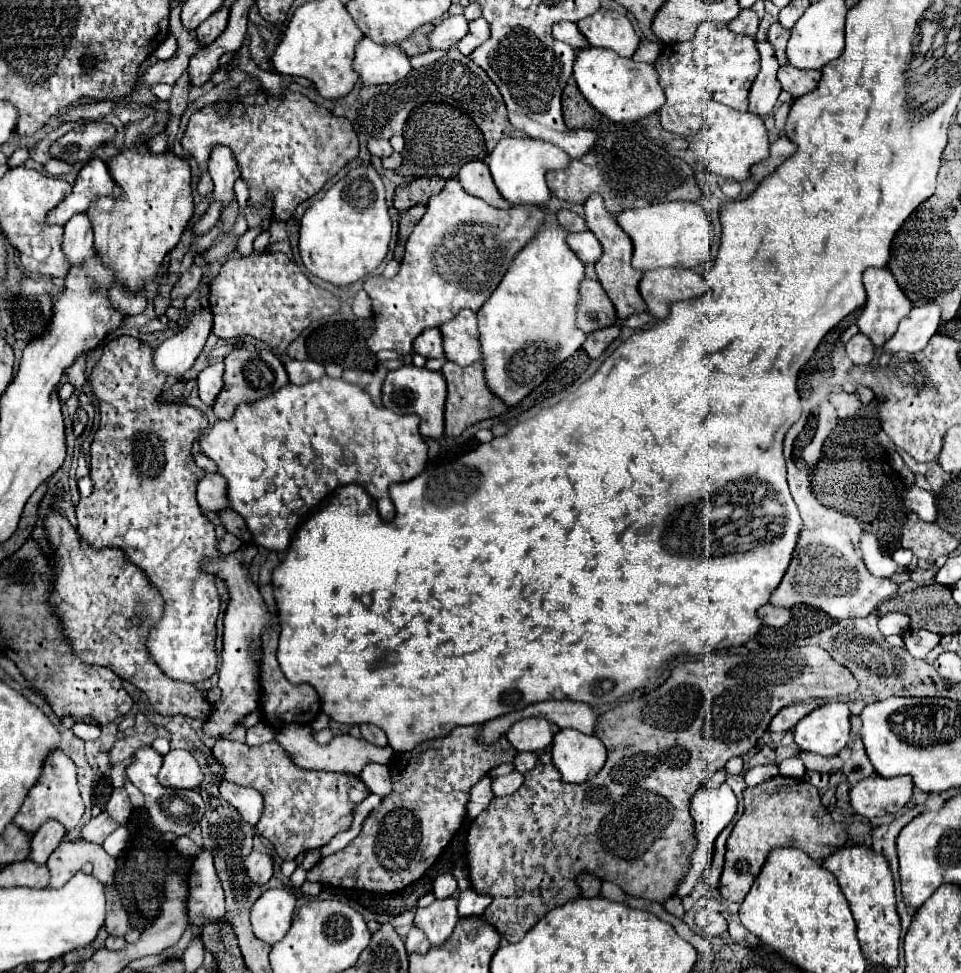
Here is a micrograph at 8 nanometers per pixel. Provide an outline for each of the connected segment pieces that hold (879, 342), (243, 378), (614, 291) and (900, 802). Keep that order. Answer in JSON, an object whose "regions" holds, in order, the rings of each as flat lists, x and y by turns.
{"regions":[[[867,268,865,274,863,274,863,284,865,284,865,290,867,290,867,302,865,302,863,312,857,320,859,332,867,334,873,340,875,346,883,346,895,334,899,320,903,320,911,312,913,306,911,306,909,298,897,286,889,268]],[[241,346,225,356,223,382,225,382,225,386,223,386,221,394,217,396,213,410,219,420,229,420,241,402,255,402,255,400,269,396,269,394,277,392,279,388,283,388,289,382,289,378,287,378,287,372,285,372,281,360,275,354,271,354,269,350,257,350,253,346,249,346,249,348]],[[593,194,587,202,585,202,585,222,587,222,587,228,597,236,597,240,601,242,601,248,603,248,603,254,601,258,595,262,595,272,599,276,599,282,603,286,603,290,607,292,607,296,611,298,613,306,615,306,615,312,617,312,617,318,625,320,629,318,631,314,641,314,647,310,647,304,645,300,641,298,639,294,639,280,641,280,641,270,635,270,631,266,631,254,633,254,633,246,631,246,631,240,629,236,619,228,619,224,615,222,615,216,609,214,603,206,603,198]],[[873,774,857,782,851,792,851,806,865,818,897,814,913,796,913,780,905,776,881,778]]]}

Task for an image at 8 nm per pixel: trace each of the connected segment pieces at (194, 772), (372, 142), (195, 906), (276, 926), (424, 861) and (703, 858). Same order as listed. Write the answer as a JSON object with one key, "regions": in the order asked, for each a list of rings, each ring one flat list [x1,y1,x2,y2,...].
{"regions":[[[171,750,163,756,157,780,165,788,197,788,201,784,201,768,187,750]],[[369,138,367,148,369,148,369,152,371,152,373,156,379,156,379,158,391,156,391,152,393,152,389,140,385,140,385,138]],[[201,850,193,862,189,876,189,920,197,926,203,926,207,920,225,918,225,898,223,888,213,868,213,854]],[[289,888,263,892,251,908,251,926,255,936,271,946,279,942,291,928,295,902,297,898]],[[459,726,445,738,415,746,409,754,395,754,389,762,395,790,369,814,363,832,339,854,317,862,307,880,369,892,397,892,417,882,451,842,467,814,469,792,491,768,511,762,517,754,507,738,497,744,477,742,479,726]],[[723,782,719,788,709,788,709,786,701,786,693,798,691,798,691,818,693,818,693,828,695,828,695,850,693,850,693,856,689,858,689,870,685,872,685,878,681,880,681,886,677,886,675,890,675,896,683,898,687,896,693,886,697,884,701,872,705,870,705,866,709,864,709,854,713,850,713,844,715,844,715,838,719,836,719,832,733,820,737,812,737,798,733,794,733,790,729,788,729,784]]]}

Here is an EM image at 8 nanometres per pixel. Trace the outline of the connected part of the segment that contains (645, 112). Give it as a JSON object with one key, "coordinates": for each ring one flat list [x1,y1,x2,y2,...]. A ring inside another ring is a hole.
{"coordinates":[[589,46,585,50,579,50,573,62,573,76,589,104,613,122,639,120,657,112,665,104,665,94,659,86,655,68,651,64,635,62,631,58,621,58,609,48]]}

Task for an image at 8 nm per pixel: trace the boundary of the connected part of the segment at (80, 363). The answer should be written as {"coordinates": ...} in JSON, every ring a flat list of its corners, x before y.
{"coordinates":[[79,356,77,362,67,370,67,378,69,382,81,390,85,384,87,384,87,374,85,374,85,356]]}

